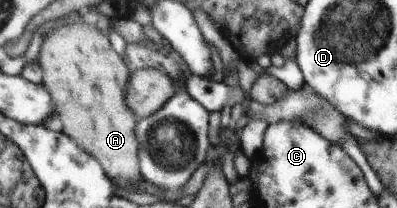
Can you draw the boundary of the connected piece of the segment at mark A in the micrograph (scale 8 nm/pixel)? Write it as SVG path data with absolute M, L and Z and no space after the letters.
M82 16L75 22L66 22L52 30L42 42L38 60L45 71L42 84L49 88L57 106L57 126L86 149L86 152L96 156L96 160L105 168L109 178L116 180L116 186L123 182L138 182L140 180L140 162L138 162L140 144L136 140L136 132L139 120L134 111L128 108L129 104L126 102L132 71L128 68L123 56L112 48L108 35L102 32L94 22Z

